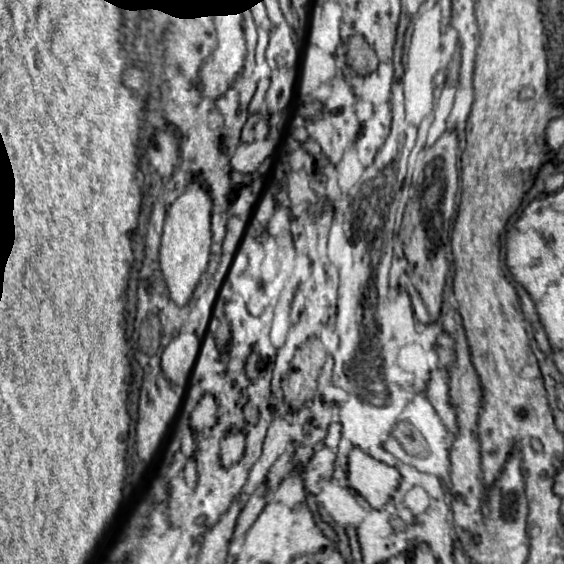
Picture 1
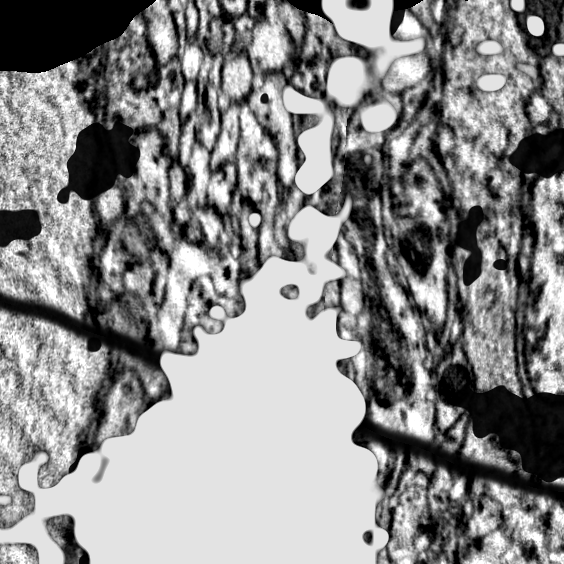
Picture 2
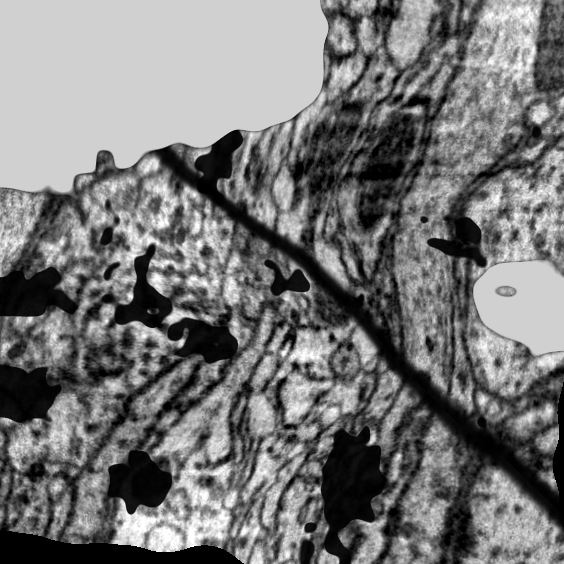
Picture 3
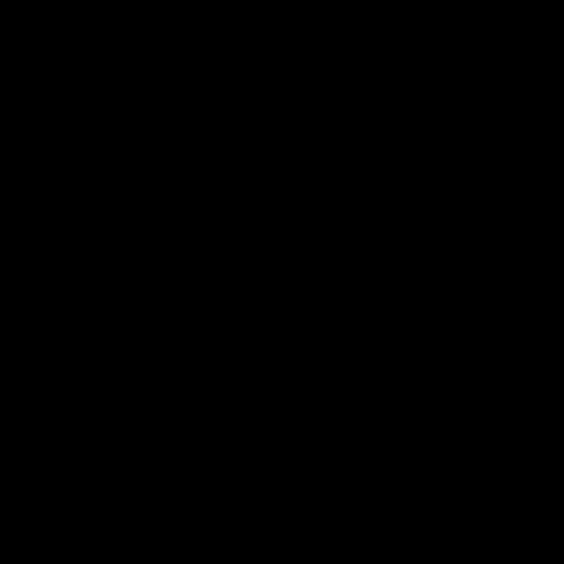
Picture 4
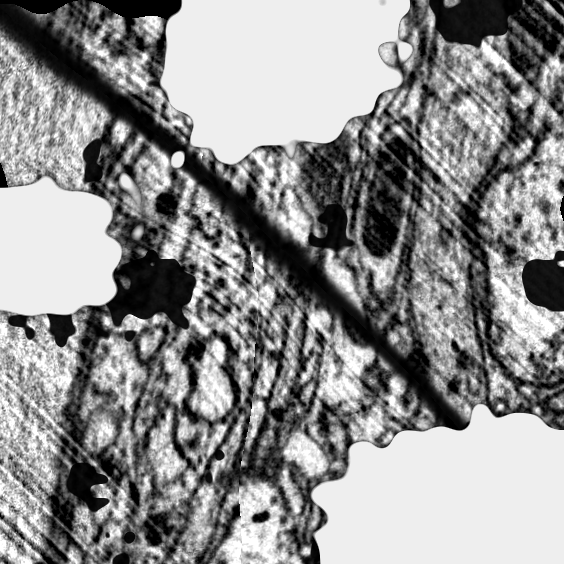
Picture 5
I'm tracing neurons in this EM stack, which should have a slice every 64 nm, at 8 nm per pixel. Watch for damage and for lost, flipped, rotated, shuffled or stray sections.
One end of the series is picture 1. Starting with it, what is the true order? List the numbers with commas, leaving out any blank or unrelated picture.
1, 3, 5, 2

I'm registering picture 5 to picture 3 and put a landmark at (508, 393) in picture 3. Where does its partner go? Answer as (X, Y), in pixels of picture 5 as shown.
(548, 376)

